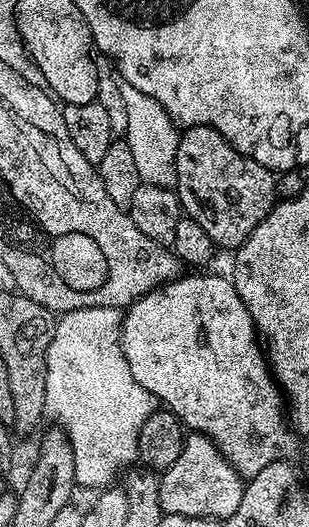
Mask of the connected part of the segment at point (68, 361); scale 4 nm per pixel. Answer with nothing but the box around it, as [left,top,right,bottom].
[45,307,156,489]

